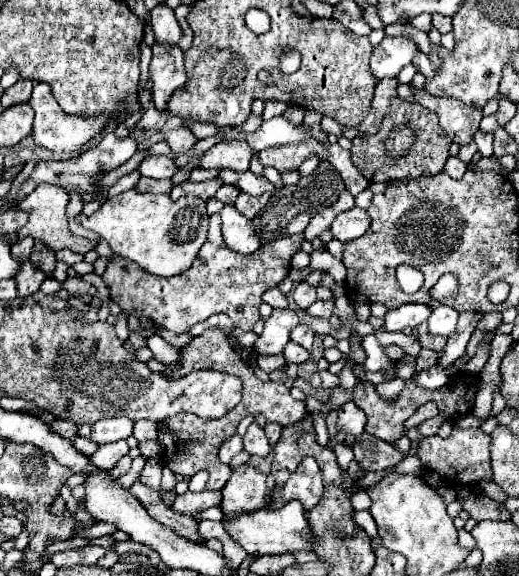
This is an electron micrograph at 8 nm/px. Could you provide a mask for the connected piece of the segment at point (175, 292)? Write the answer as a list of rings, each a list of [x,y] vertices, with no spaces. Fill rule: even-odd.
[[[215,213],[209,217],[207,241],[203,243],[193,267],[183,271],[183,275],[175,275],[171,279],[151,275],[137,263],[131,263],[131,259],[113,255],[107,263],[103,281],[109,287],[111,299],[119,303],[125,313],[141,313],[167,331],[187,333],[191,325],[205,321],[215,313],[225,313],[239,329],[251,331],[259,321],[261,293],[275,287],[291,271],[291,259],[297,251],[301,251],[303,239],[303,233],[289,235],[261,247],[255,253],[241,255],[227,249],[223,243],[221,219],[219,213]]]

